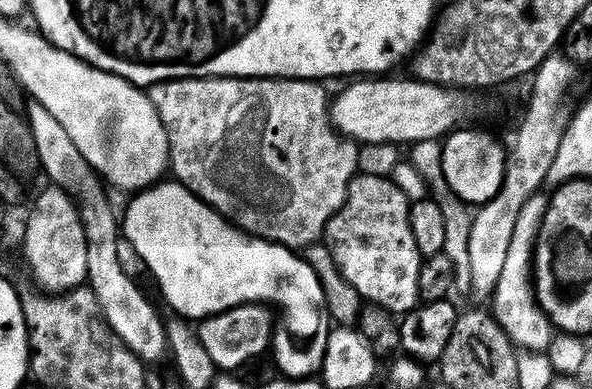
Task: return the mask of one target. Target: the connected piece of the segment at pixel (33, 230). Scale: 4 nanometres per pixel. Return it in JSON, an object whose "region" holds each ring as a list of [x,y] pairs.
{"region":[[[47,187],[36,197],[36,202],[32,205],[32,214],[28,217],[28,226],[24,229],[24,261],[28,264],[31,280],[45,293],[66,293],[70,289],[79,289],[88,280],[88,272],[86,271],[86,235],[84,234],[84,224],[80,218],[80,210],[75,201],[59,187]]]}

